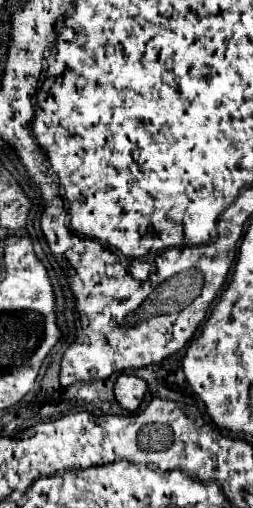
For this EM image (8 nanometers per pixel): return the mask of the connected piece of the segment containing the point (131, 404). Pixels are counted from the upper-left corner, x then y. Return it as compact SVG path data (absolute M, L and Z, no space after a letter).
M121 375L115 383L115 397L127 411L135 411L147 393L147 383L135 375Z

